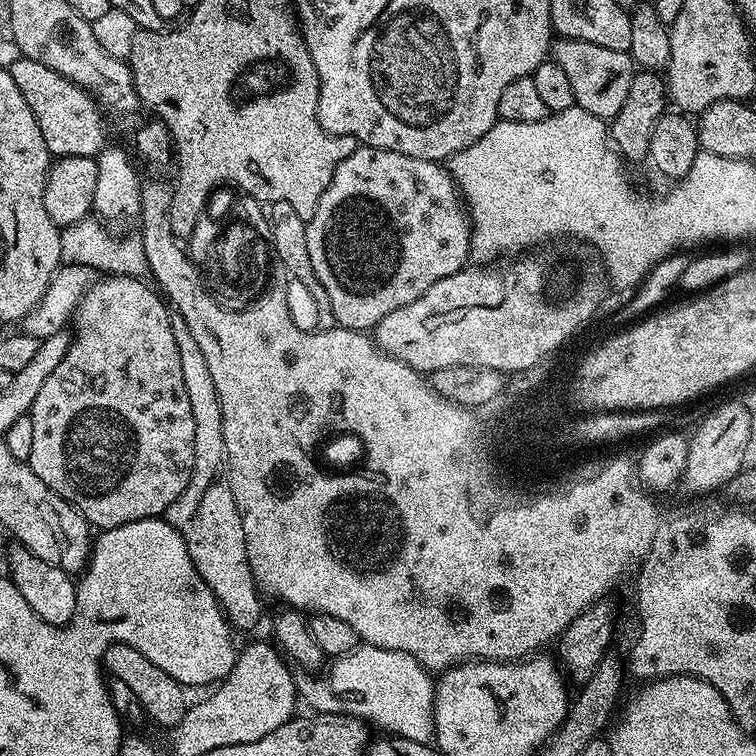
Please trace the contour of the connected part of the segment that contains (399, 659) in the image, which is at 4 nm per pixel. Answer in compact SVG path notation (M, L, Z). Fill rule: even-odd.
M361 643L353 652L335 657L331 664L327 669L328 677L321 684L310 681L308 688L312 692L321 688L329 702L336 704L337 713L357 717L372 726L377 724L388 731L385 733L419 744L433 739L434 680L410 653Z

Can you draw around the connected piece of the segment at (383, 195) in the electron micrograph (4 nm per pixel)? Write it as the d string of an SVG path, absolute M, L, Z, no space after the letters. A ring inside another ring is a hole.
M357 147L356 152L340 163L338 170L334 170L334 178L330 178L330 186L326 186L326 194L322 194L318 202L318 210L314 210L314 218L310 218L306 223L308 226L306 246L310 249L310 266L314 266L314 274L318 282L322 282L322 290L326 290L330 298L330 316L336 319L335 323L339 327L350 328L354 332L375 329L376 324L382 318L386 318L386 314L394 314L394 310L402 310L402 306L410 306L410 302L422 298L422 294L426 294L426 290L430 290L434 282L459 272L470 260L468 247L472 241L472 225L465 205L462 203L460 190L456 187L456 181L452 179L452 173L437 161L410 158L406 154L398 154L390 150Z

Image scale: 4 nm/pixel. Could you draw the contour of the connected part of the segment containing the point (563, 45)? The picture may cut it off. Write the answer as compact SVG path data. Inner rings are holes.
M560 38L550 48L551 59L555 60L568 76L574 89L576 107L597 116L599 120L611 121L626 103L630 82L634 82L638 71L631 55L618 50L606 50L606 46L594 46L594 42Z

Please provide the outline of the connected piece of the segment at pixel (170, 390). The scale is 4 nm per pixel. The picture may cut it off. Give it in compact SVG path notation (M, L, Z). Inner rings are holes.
M108 274L84 291L84 297L74 313L76 336L74 332L62 362L54 366L54 374L50 374L42 390L38 390L38 398L34 398L30 413L34 422L34 447L30 450L28 465L38 478L42 478L42 482L46 482L46 486L50 486L50 490L57 492L63 500L70 501L96 530L163 517L168 507L186 490L194 466L194 410L190 410L186 382L182 382L182 358L178 358L178 342L174 342L170 308L155 287L147 288L140 280L143 279L132 274Z

